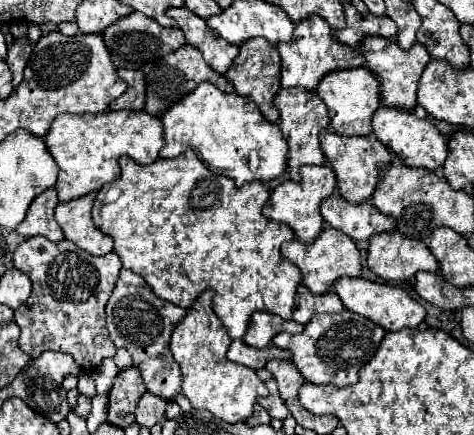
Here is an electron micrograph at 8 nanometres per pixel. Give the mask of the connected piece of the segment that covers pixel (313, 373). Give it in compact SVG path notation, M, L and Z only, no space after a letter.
M345 309L341 313L315 315L305 325L303 333L299 335L277 333L271 343L279 349L291 351L293 363L309 383L347 387L357 381L359 369L375 355L383 337L385 337L383 327L371 323L371 319L363 315L355 315L353 311Z

